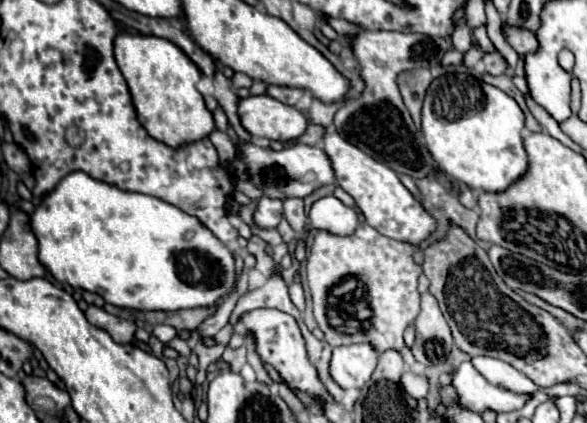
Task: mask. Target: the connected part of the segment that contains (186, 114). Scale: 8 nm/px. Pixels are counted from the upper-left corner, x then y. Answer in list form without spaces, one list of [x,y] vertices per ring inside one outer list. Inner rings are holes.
[[[119,34],[115,38],[115,60],[127,80],[139,122],[151,138],[171,148],[181,148],[207,138],[215,130],[213,114],[197,90],[201,72],[173,42],[155,36]]]

